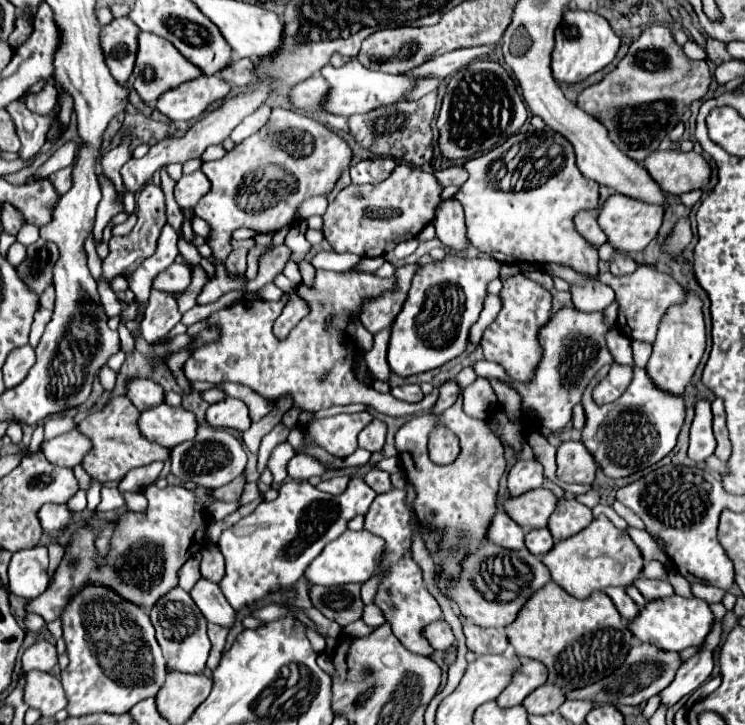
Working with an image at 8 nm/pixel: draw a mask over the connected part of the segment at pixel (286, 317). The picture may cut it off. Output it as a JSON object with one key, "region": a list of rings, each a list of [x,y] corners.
{"region":[[[279,273],[273,283],[287,295],[287,303],[285,303],[281,315],[277,317],[275,329],[273,329],[277,339],[285,339],[285,337],[291,333],[291,329],[293,329],[303,317],[307,317],[309,307],[307,307],[307,301],[297,293],[297,285],[293,285],[283,273]]]}

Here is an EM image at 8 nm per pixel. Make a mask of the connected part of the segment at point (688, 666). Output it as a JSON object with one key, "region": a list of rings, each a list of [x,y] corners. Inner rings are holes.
{"region":[[[713,603],[711,609],[715,611],[715,619],[717,621],[715,621],[713,631],[707,635],[707,639],[703,643],[703,649],[697,655],[693,655],[689,661],[685,661],[681,665],[681,669],[677,671],[673,683],[663,693],[659,693],[661,705],[665,705],[665,707],[675,705],[681,697],[685,697],[687,693],[695,691],[701,683],[707,681],[707,677],[713,671],[713,649],[717,647],[717,643],[721,639],[721,625],[719,625],[719,621],[727,613],[727,609],[723,607],[723,603]]]}

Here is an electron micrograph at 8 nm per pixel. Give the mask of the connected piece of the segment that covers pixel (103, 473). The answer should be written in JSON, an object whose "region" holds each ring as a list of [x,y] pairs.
{"region":[[[121,395],[121,397],[113,397],[105,409],[91,413],[77,425],[77,429],[93,441],[93,449],[83,459],[83,469],[99,483],[121,481],[127,475],[127,471],[131,471],[133,467],[143,467],[153,461],[169,459],[171,451],[167,447],[151,443],[139,433],[137,417],[139,417],[139,411],[135,409],[135,405],[125,395]]]}

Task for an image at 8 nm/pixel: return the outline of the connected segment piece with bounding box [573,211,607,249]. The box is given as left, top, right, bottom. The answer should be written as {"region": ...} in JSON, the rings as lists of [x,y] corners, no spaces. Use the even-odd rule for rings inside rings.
{"region":[[[579,211],[573,219],[575,229],[583,235],[583,239],[587,239],[587,243],[591,243],[595,249],[599,249],[601,245],[607,243],[605,233],[599,229],[597,219],[595,219],[595,211]]]}

